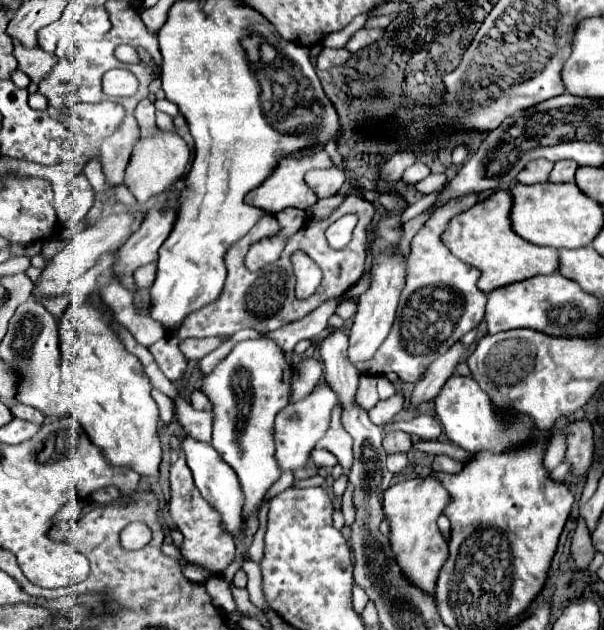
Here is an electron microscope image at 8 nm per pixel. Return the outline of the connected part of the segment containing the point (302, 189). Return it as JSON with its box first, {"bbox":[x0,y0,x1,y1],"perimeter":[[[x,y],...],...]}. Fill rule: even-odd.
{"bbox":[246,152,332,214],"perimeter":[[[312,152],[312,154],[304,154],[304,156],[296,156],[296,158],[282,158],[280,160],[280,166],[276,168],[276,172],[272,174],[272,178],[268,178],[264,184],[260,184],[258,188],[254,188],[252,192],[248,192],[246,196],[246,202],[250,206],[256,206],[264,212],[270,212],[270,214],[278,214],[282,212],[284,208],[298,208],[298,210],[310,210],[316,202],[318,202],[318,196],[316,192],[304,182],[304,174],[312,168],[332,168],[332,162],[330,162],[330,156],[326,152]]]}

